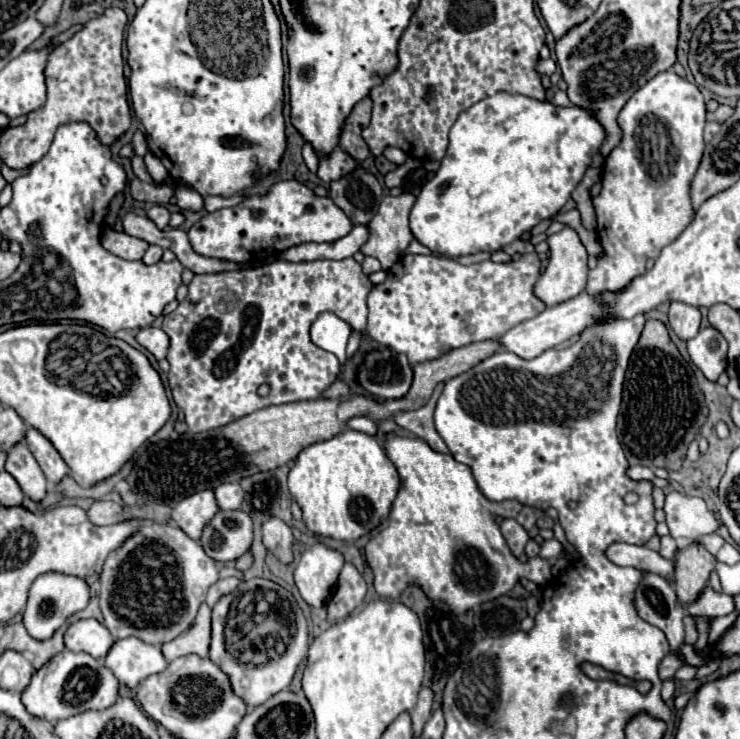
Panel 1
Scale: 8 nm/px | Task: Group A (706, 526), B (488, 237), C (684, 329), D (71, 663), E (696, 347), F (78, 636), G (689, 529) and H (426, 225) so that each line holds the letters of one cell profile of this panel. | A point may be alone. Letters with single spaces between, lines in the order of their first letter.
A G
B H
C
D
E
F

